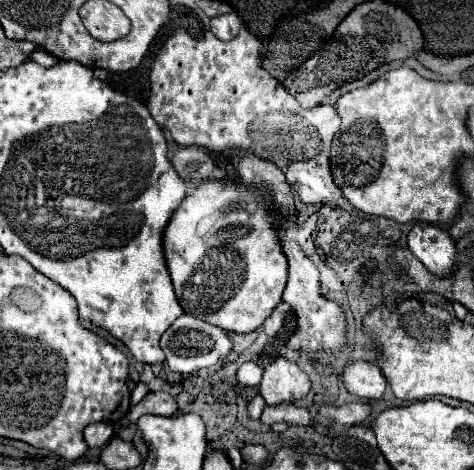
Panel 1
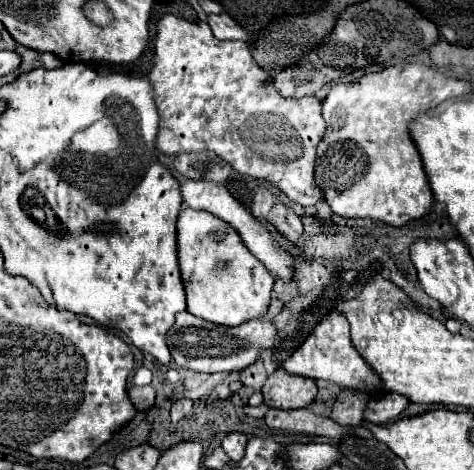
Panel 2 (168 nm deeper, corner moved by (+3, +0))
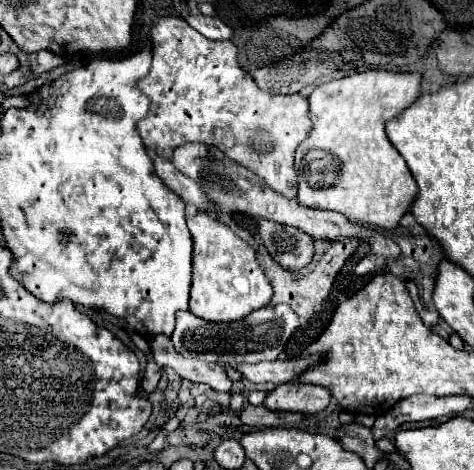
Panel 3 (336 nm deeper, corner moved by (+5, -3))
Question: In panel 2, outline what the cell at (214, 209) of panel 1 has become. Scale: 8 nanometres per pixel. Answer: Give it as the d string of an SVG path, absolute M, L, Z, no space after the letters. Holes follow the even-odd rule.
M184 208L178 216L178 258L180 258L180 270L182 270L190 314L200 316L214 324L222 324L222 326L238 326L246 320L266 316L272 286L274 286L274 276L242 244L242 240L238 240L238 234L234 232L234 228L230 228L230 224L226 224L224 220L218 220L216 216L210 216L208 212Z

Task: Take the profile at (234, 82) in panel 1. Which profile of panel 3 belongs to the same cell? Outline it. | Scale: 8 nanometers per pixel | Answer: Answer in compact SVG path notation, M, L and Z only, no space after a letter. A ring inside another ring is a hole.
M180 17L156 19L152 25L152 67L148 77L140 81L140 89L152 99L152 107L138 123L138 133L144 145L156 155L170 159L172 151L184 143L208 143L224 151L232 161L260 175L272 191L296 199L296 171L292 163L296 147L308 137L308 131L312 131L308 99L300 93L272 95L262 91L252 75L238 65L238 47L232 41L210 41Z

